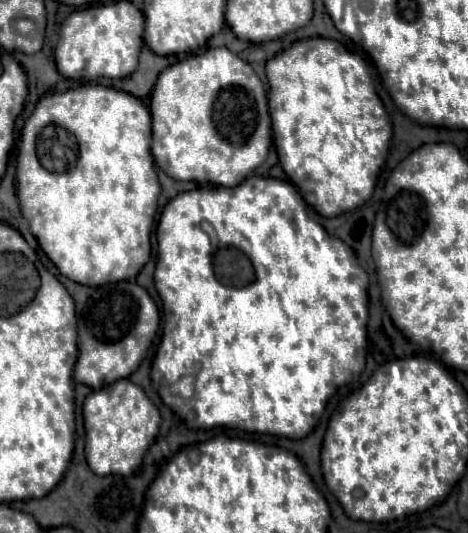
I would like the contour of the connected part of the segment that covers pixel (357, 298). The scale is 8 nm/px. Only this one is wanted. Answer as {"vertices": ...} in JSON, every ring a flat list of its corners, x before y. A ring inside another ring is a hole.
{"vertices":[[251,175,235,187,203,187,203,189,179,193,175,199,171,199,165,205,155,235,157,235,157,249,159,249,159,259,155,267,155,287,163,302,164,323,163,339,151,367,151,379,153,379,153,387,159,391,165,405,169,405,191,429,235,427,235,429,253,431,253,433,269,433,269,435,281,435,289,439,303,439,317,425,325,409,325,403,335,393,337,385,341,385,343,381,345,383,353,381,365,367,365,345,367,345,365,329,367,329,367,317,369,317,365,281,369,279,367,279,367,273,359,267,353,249,347,247,341,239,331,237,320,223,308,215,308,207,293,183,273,179,273,177,259,177,259,175],[211,242,219,244,217,257],[213,261,217,261,217,273,221,273,221,279,215,275],[169,381,176,382,171,386]]}

